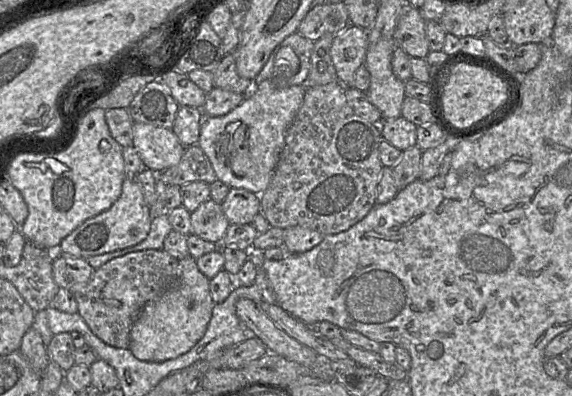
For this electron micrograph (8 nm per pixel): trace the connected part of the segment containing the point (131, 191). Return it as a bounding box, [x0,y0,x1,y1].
[52,176,151,258]

